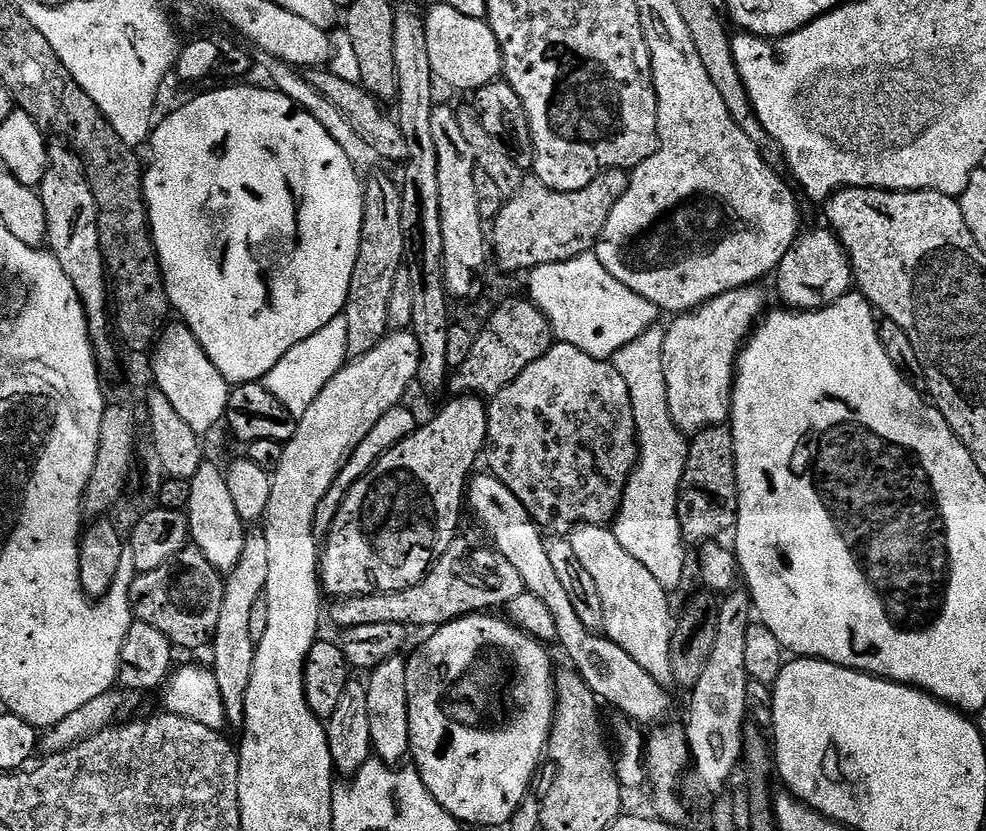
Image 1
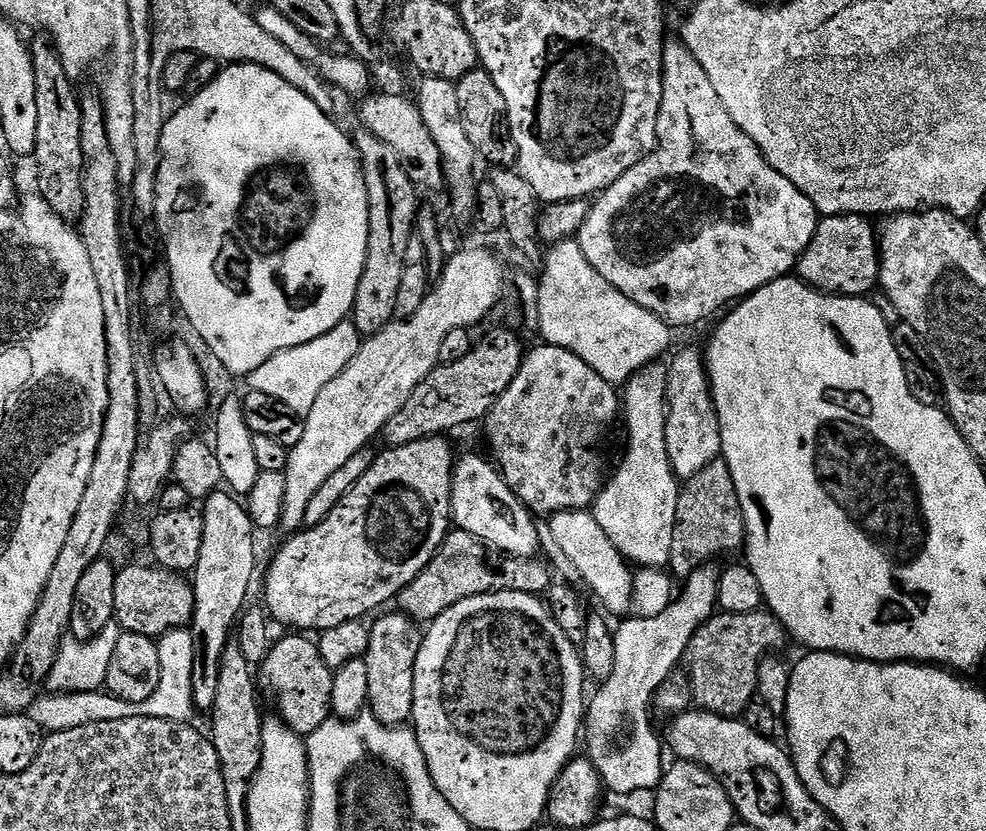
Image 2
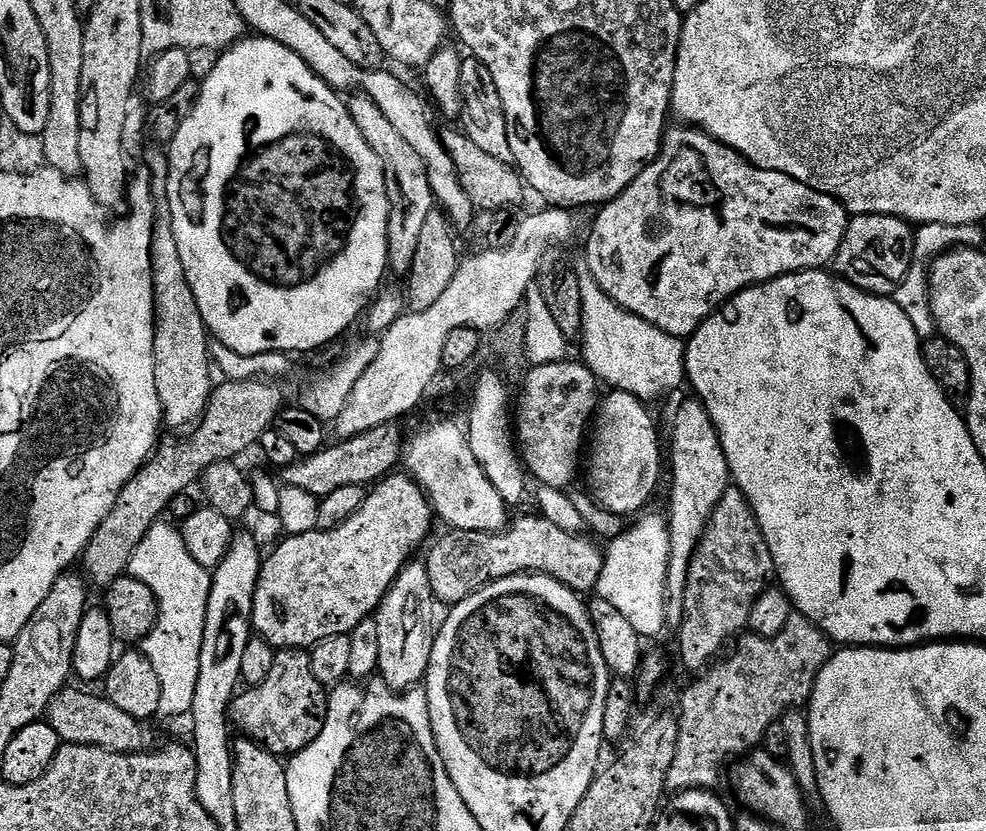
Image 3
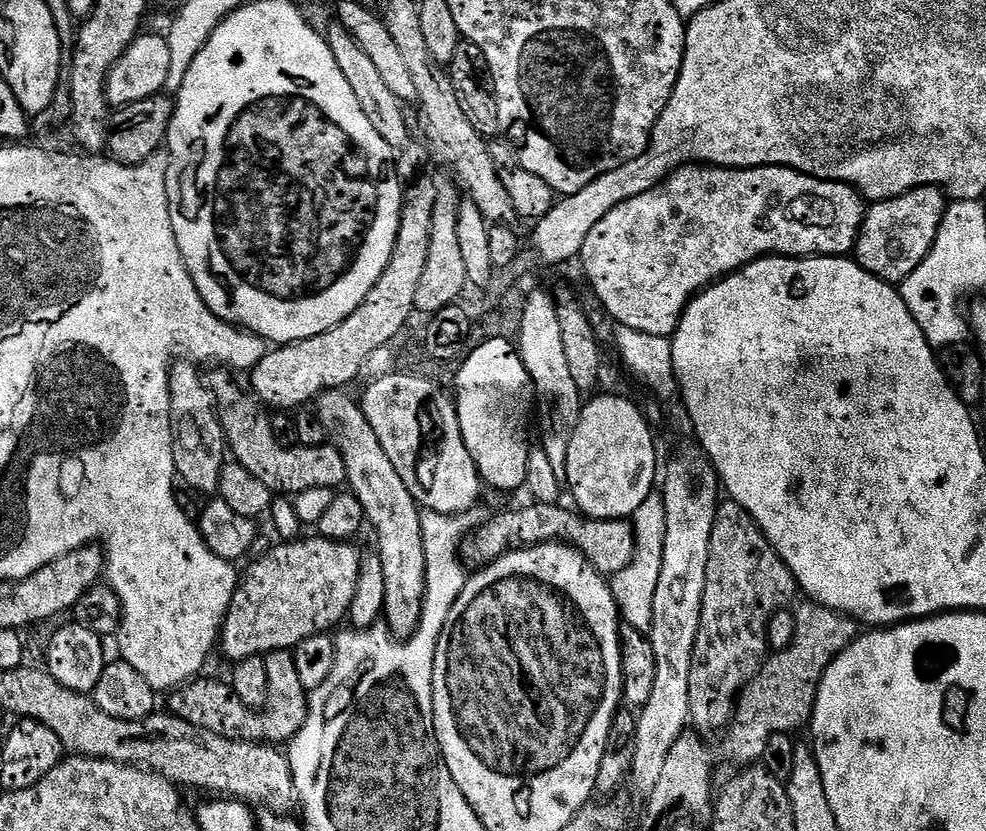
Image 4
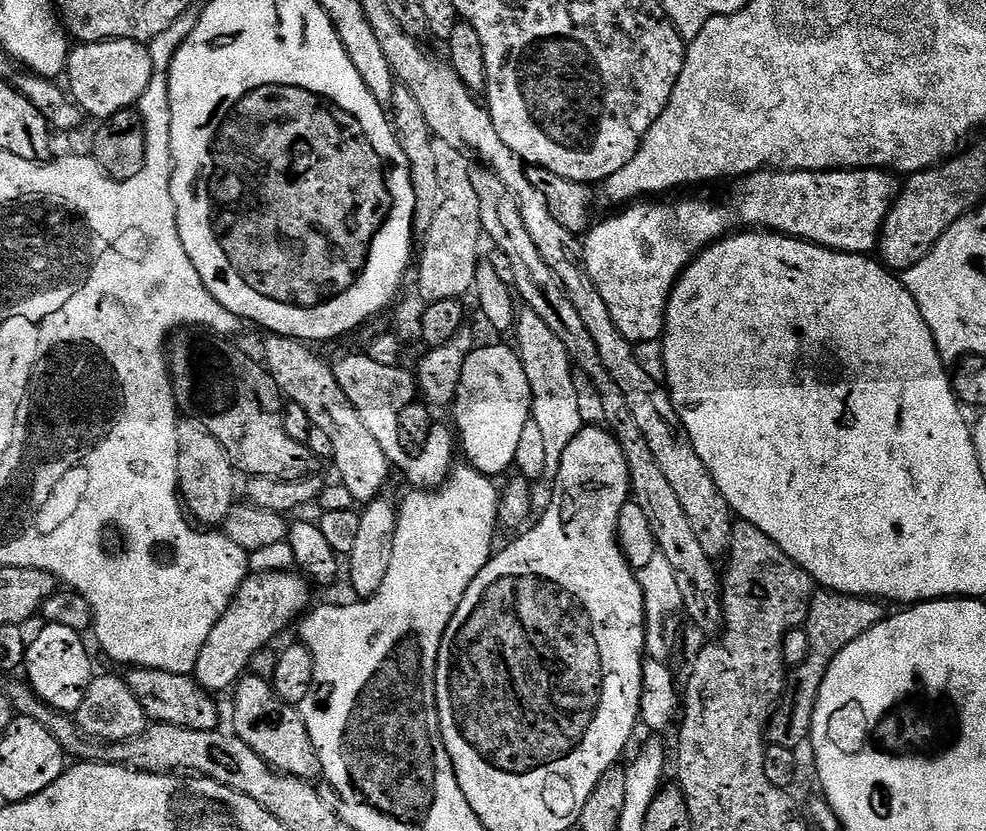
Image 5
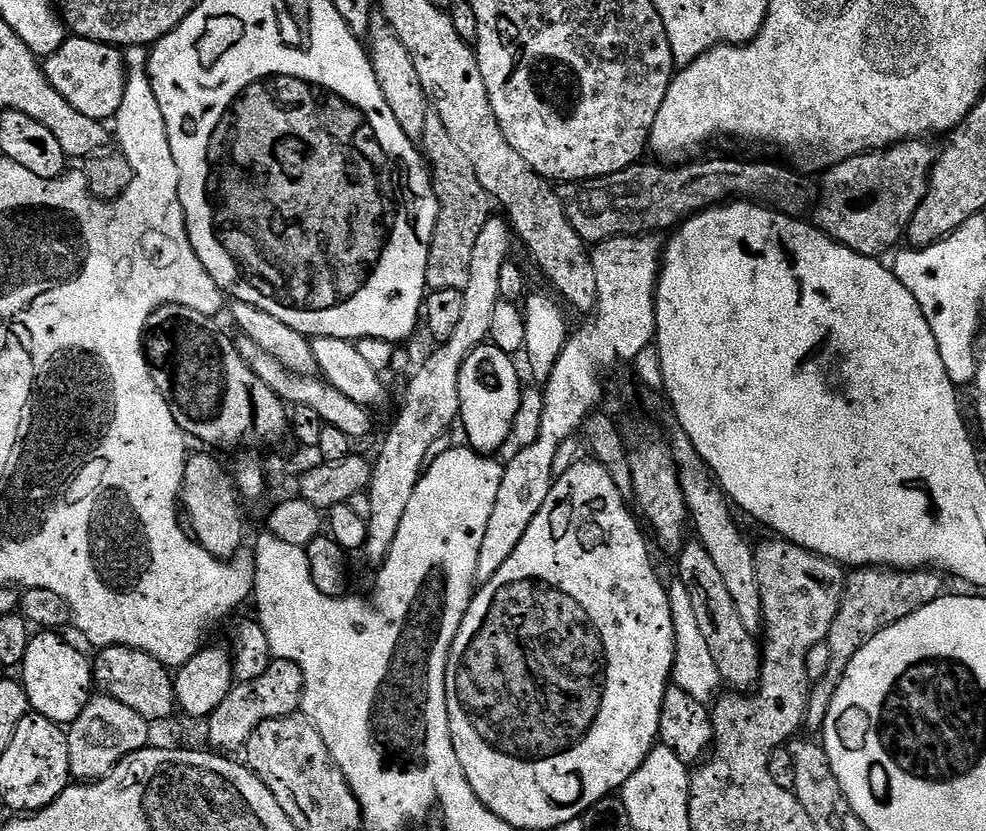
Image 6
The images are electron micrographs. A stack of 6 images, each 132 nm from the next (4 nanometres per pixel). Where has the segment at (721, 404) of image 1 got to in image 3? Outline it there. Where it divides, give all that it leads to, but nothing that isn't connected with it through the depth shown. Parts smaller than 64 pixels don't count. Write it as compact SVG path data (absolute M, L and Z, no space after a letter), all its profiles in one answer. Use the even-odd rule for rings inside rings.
M699 399L684 400L672 416L672 441L666 444L666 460L672 471L672 489L668 492L668 533L670 556L668 558L667 599L683 599L688 581L688 566L703 535L712 509L719 505L724 491L730 488L730 462L722 450L720 435L712 424L708 411Z

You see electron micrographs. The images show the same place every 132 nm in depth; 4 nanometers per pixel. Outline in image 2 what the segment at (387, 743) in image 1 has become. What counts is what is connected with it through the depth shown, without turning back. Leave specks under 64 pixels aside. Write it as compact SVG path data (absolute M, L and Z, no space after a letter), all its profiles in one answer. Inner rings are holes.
M393 610L376 625L371 625L368 634L368 654L363 657L366 662L366 675L370 681L367 707L371 715L391 728L407 725L412 719L414 666L418 662L421 639L421 625L399 610Z

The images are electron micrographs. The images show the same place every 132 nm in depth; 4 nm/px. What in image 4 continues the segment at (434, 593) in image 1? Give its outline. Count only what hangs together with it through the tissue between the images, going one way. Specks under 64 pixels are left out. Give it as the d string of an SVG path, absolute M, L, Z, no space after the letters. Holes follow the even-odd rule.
M532 502L529 505L529 508L520 508L517 512L500 512L489 524L481 523L469 532L460 541L461 564L472 570L479 570L488 567L507 552L559 542L577 548L592 563L594 570L605 578L616 576L622 570L626 570L626 566L630 566L636 549L636 535L627 519L594 520L571 507L563 508L563 503L560 502Z

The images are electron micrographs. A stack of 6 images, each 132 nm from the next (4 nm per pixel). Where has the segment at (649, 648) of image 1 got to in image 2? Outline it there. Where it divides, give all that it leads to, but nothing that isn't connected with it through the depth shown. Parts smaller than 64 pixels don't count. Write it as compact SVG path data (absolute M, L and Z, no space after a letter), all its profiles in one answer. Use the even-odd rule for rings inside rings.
M591 511L557 512L547 521L548 532L560 552L572 563L572 568L592 587L592 592L604 603L605 613L613 612L617 618L624 618L633 611L632 585L634 572L629 561L616 549L614 542L606 538L606 530L598 526Z

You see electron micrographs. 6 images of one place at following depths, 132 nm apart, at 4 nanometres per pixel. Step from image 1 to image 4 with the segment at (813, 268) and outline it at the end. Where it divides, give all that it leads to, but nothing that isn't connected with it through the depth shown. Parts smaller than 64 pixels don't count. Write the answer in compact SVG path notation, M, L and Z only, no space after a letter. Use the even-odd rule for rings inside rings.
M915 188L889 200L877 200L864 213L864 221L856 239L854 259L879 280L896 286L918 269L934 246L942 224L946 197L941 188Z

